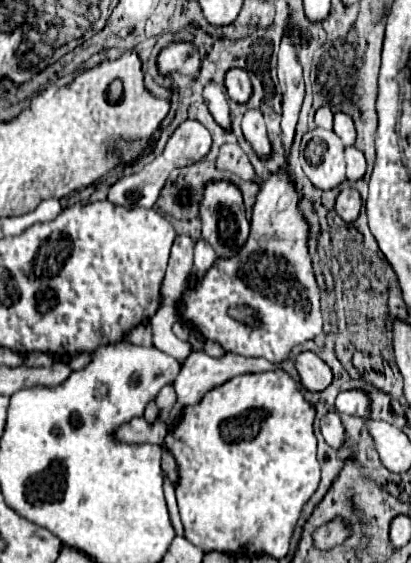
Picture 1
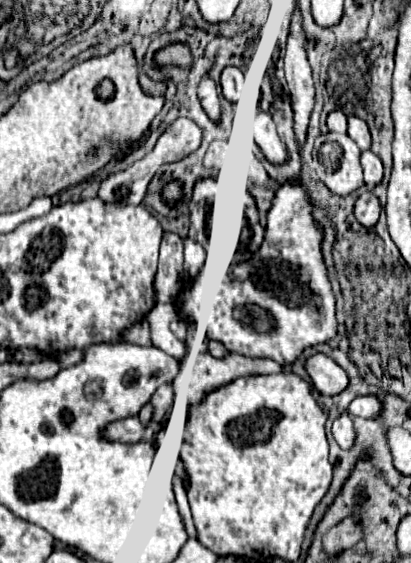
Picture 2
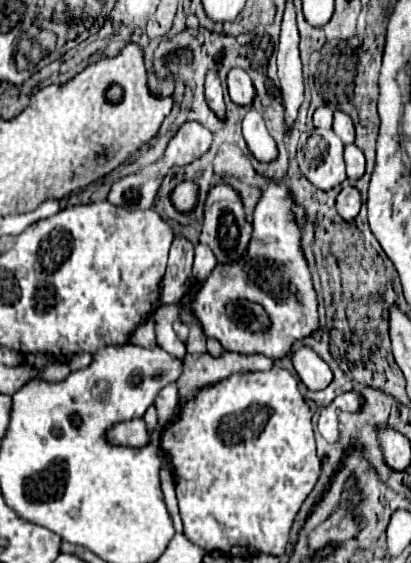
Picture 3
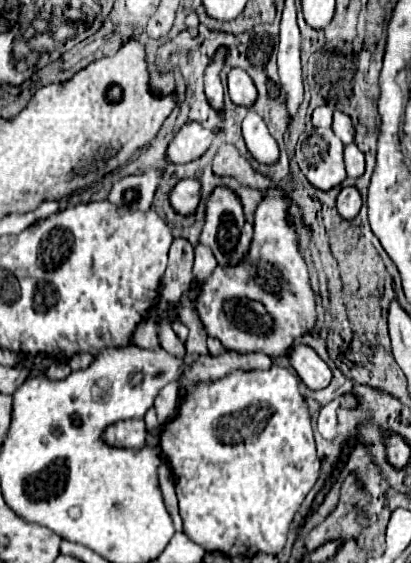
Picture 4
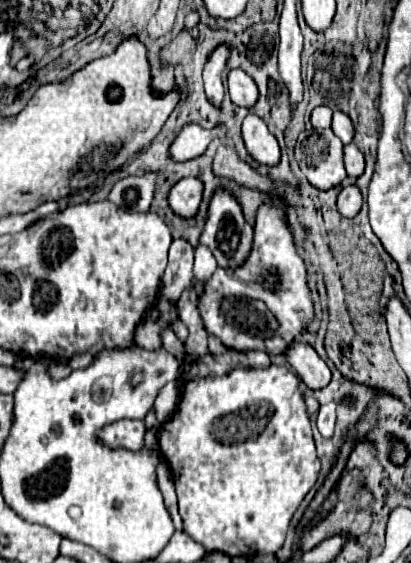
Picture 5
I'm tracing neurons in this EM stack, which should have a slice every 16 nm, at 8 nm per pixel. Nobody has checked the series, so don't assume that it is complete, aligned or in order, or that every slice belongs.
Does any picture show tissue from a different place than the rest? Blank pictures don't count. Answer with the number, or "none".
none

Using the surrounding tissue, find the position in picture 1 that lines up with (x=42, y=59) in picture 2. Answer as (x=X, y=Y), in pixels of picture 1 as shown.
(x=54, y=63)

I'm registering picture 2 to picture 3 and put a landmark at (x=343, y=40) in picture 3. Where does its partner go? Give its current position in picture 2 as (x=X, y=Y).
(x=354, y=44)

